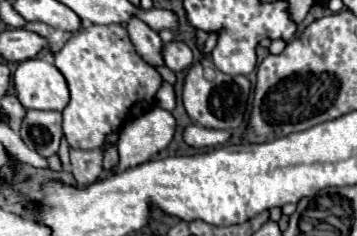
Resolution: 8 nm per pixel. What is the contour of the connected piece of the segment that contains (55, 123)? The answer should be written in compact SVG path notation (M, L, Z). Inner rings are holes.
M28 111L26 117L22 119L20 137L30 149L40 153L42 157L58 153L58 145L62 139L62 113Z

